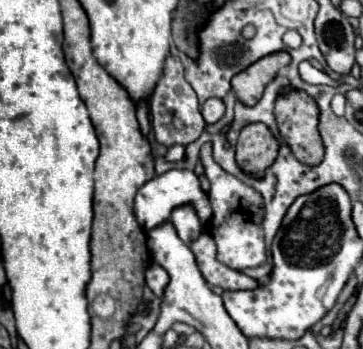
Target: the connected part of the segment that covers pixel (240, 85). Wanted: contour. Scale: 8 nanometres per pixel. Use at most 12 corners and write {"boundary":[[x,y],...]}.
{"boundary":[[286,52],[270,54],[232,78],[242,104],[254,106],[278,70]]}

